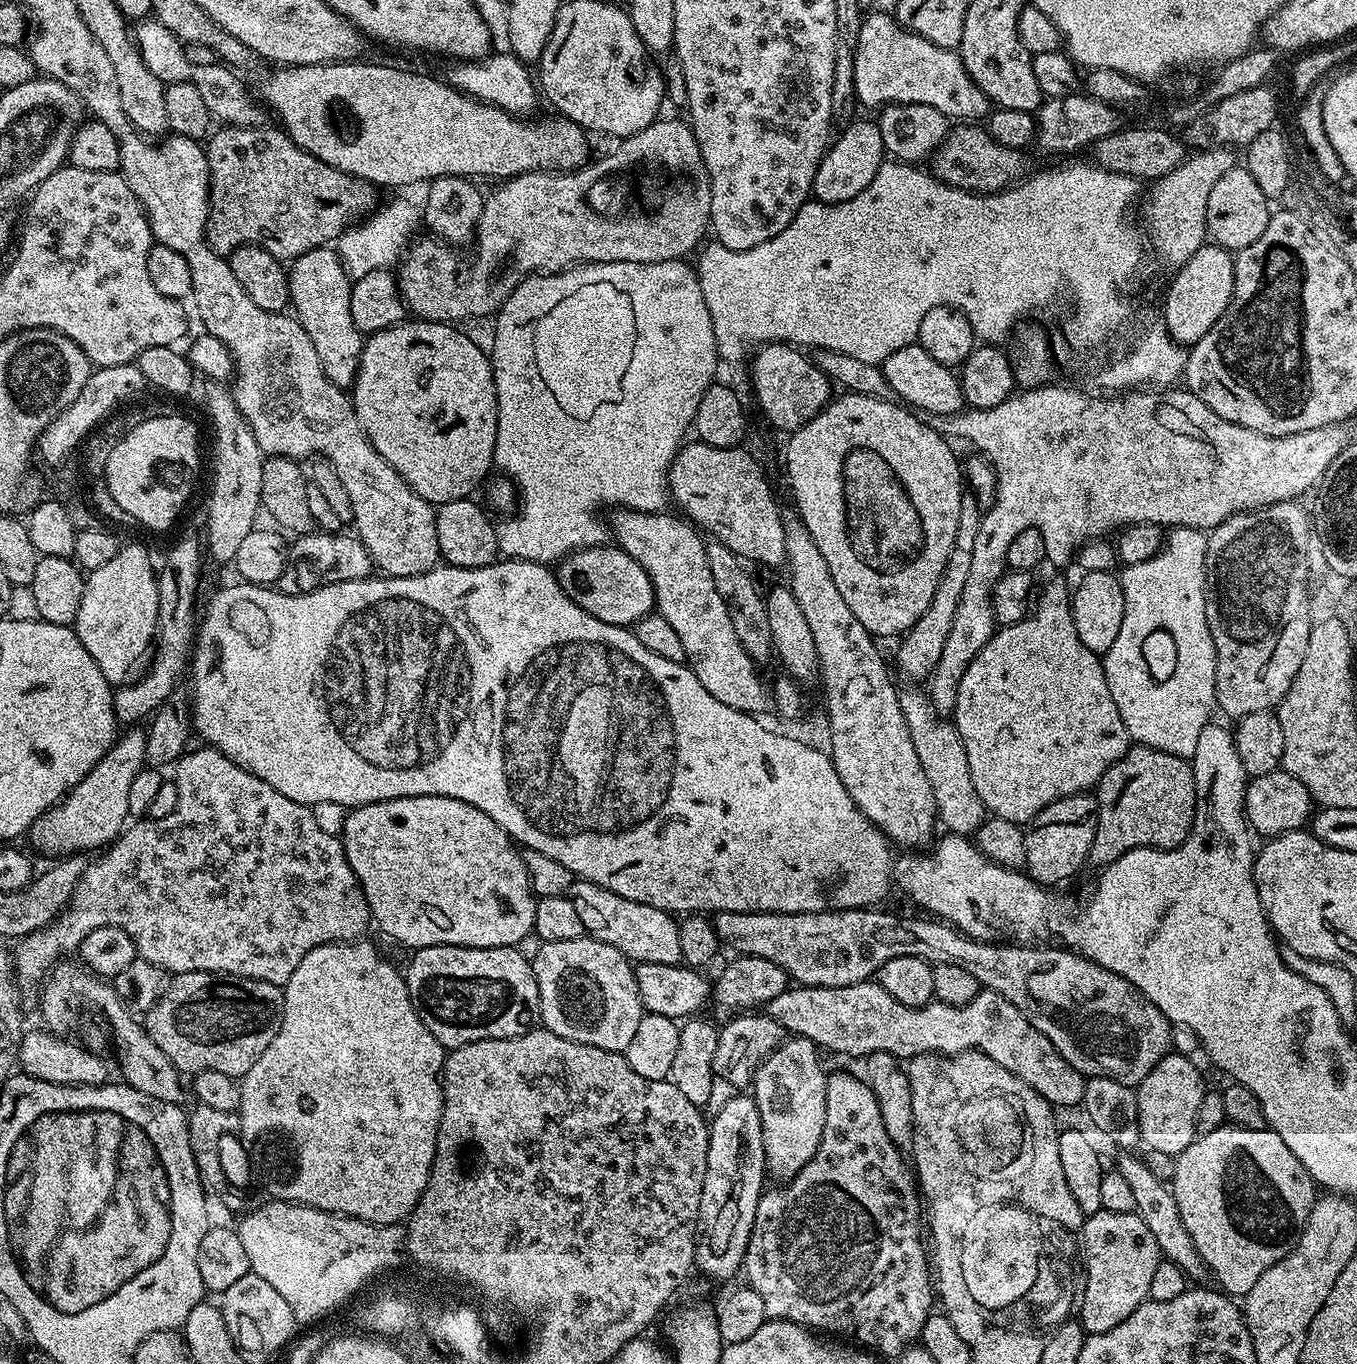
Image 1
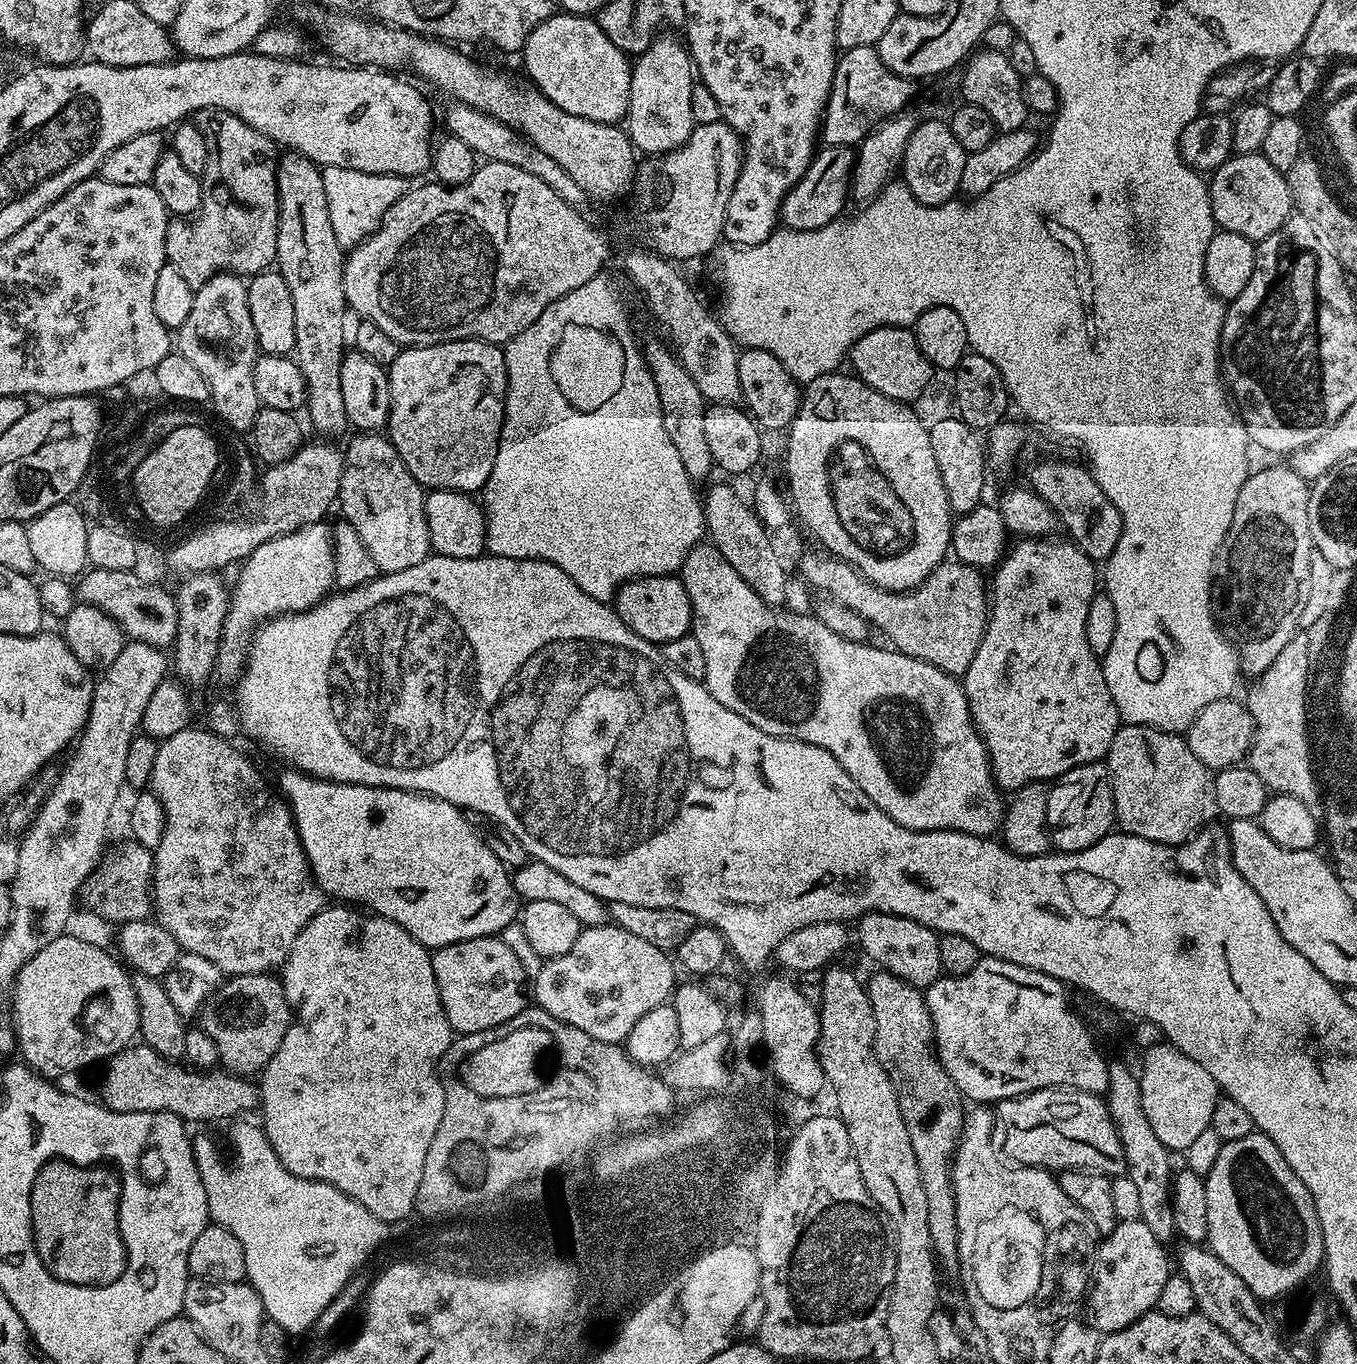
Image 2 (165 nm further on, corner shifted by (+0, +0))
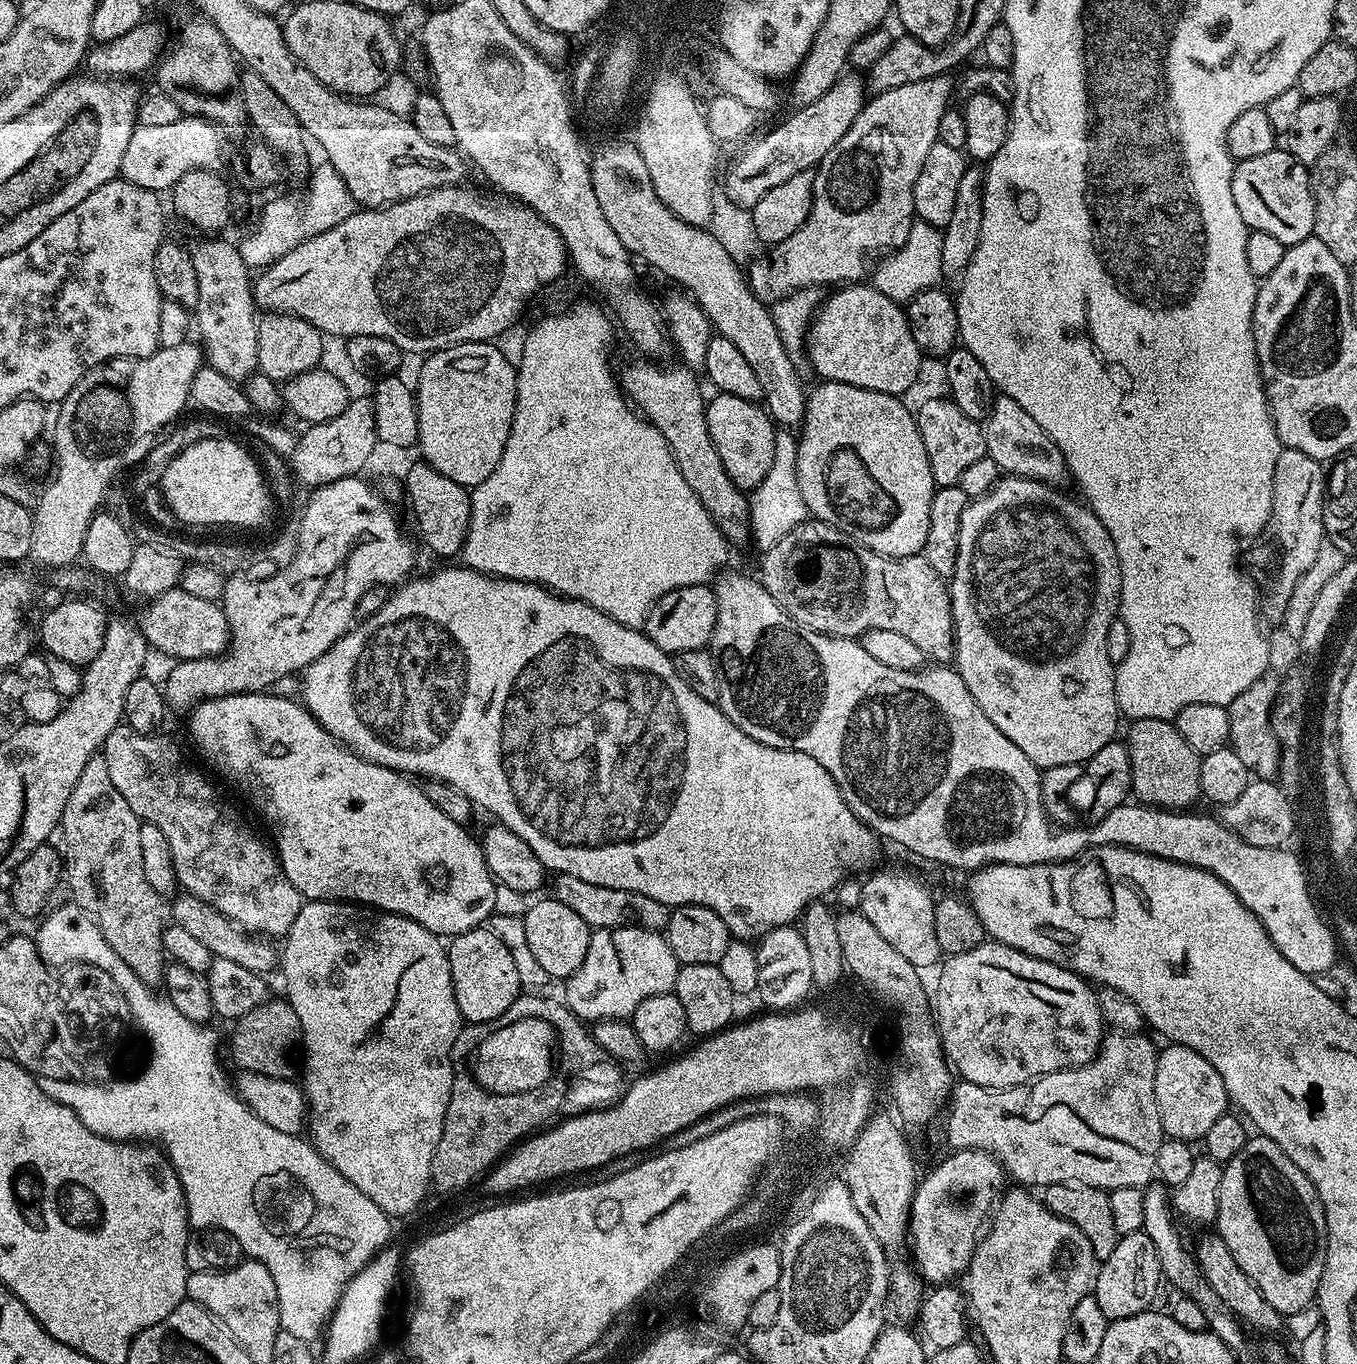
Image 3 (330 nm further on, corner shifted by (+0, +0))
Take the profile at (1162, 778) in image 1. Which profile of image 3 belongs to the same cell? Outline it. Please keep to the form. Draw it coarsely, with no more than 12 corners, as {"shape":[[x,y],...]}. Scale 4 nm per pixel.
{"shape":[[1172,720],[1131,721],[1131,795],[1188,810],[1202,756]]}

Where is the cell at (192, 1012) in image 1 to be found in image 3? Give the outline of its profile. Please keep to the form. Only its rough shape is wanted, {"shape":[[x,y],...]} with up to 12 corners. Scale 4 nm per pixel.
{"shape":[[269,998],[235,1021],[237,1069],[292,1080],[298,1014]]}

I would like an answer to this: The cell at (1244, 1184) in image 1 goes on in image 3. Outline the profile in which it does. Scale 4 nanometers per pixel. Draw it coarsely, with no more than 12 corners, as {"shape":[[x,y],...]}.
{"shape":[[1268,1136],[1223,1165],[1214,1228],[1282,1317],[1313,1306],[1324,1203]]}

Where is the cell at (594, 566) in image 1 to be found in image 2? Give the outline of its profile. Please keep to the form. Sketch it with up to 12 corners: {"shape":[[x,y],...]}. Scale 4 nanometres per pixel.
{"shape":[[679,575],[637,576],[614,611],[657,646],[689,635],[690,594]]}

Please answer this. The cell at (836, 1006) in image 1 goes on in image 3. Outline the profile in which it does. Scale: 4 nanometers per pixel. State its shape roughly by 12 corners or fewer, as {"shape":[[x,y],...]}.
{"shape":[[985,942],[934,988],[963,1083],[1017,1088],[1095,1060],[1093,985]]}

